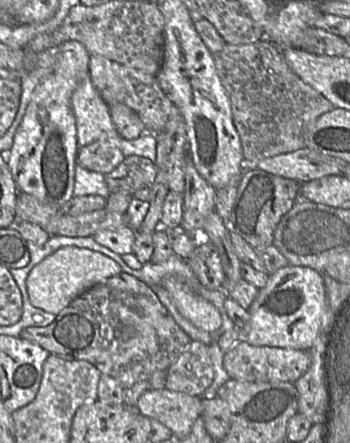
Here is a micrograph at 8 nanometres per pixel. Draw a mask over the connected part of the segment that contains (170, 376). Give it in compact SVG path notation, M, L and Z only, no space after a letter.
M190 341L166 373L166 389L201 397L214 378L209 346Z

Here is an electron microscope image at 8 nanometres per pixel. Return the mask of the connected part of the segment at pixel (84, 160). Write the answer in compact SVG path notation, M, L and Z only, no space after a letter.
M98 140L82 148L77 154L77 165L106 175L114 170L123 160L123 152L107 140Z

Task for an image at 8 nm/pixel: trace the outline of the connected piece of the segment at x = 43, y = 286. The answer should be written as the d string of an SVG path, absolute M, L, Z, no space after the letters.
M67 246L47 256L31 269L26 279L26 288L34 307L57 315L83 292L121 272L116 261L100 252Z

